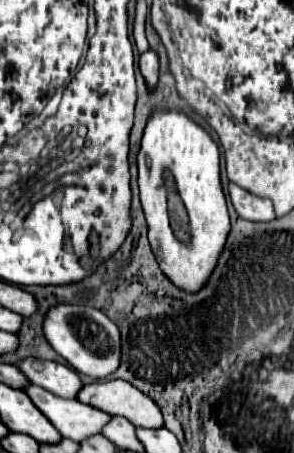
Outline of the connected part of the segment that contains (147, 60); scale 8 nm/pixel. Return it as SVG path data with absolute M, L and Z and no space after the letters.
M146 51L140 57L140 73L146 79L148 89L154 91L156 83L158 83L158 55L154 51Z

